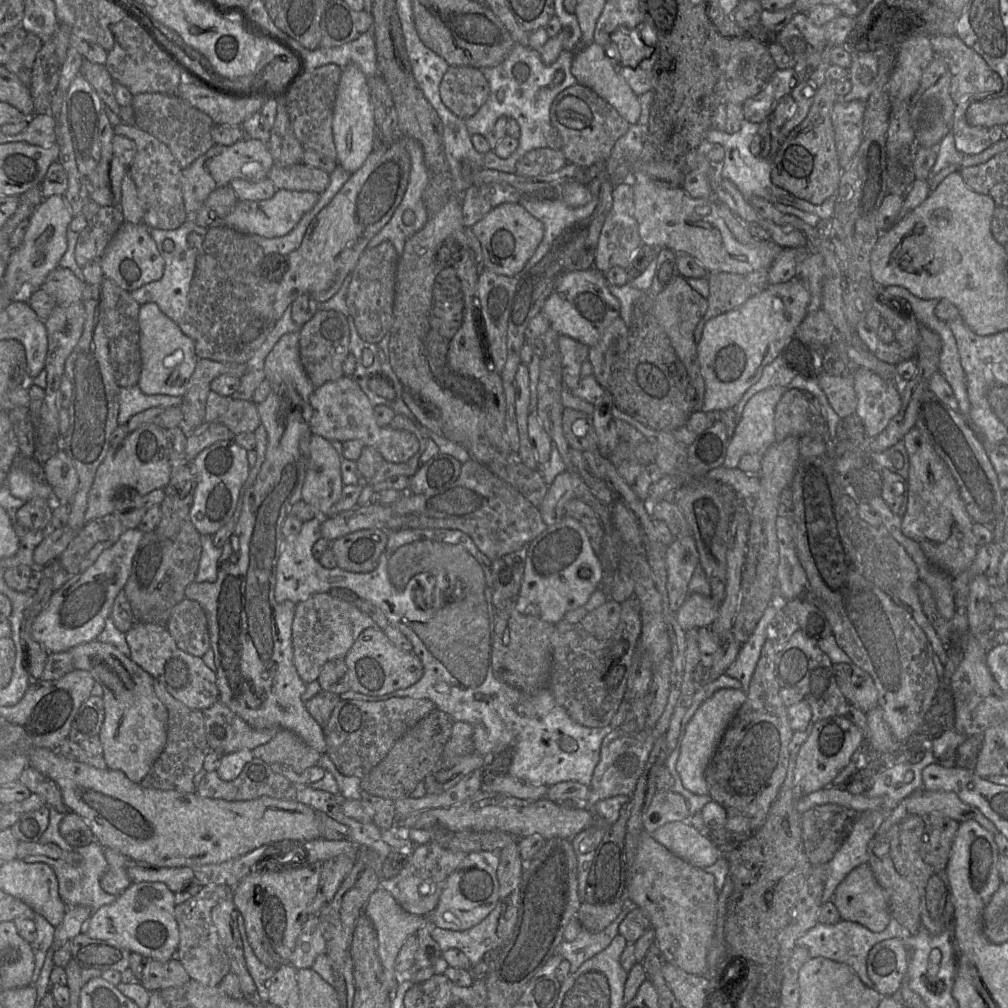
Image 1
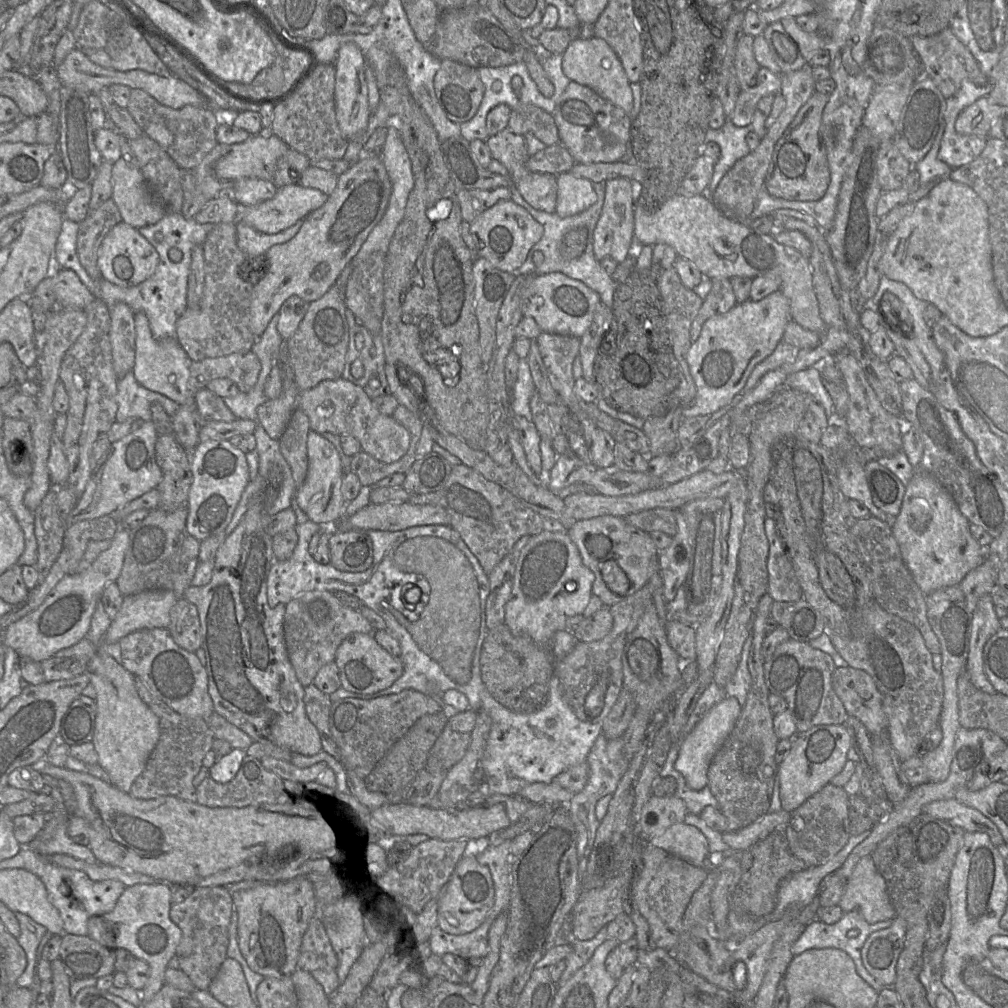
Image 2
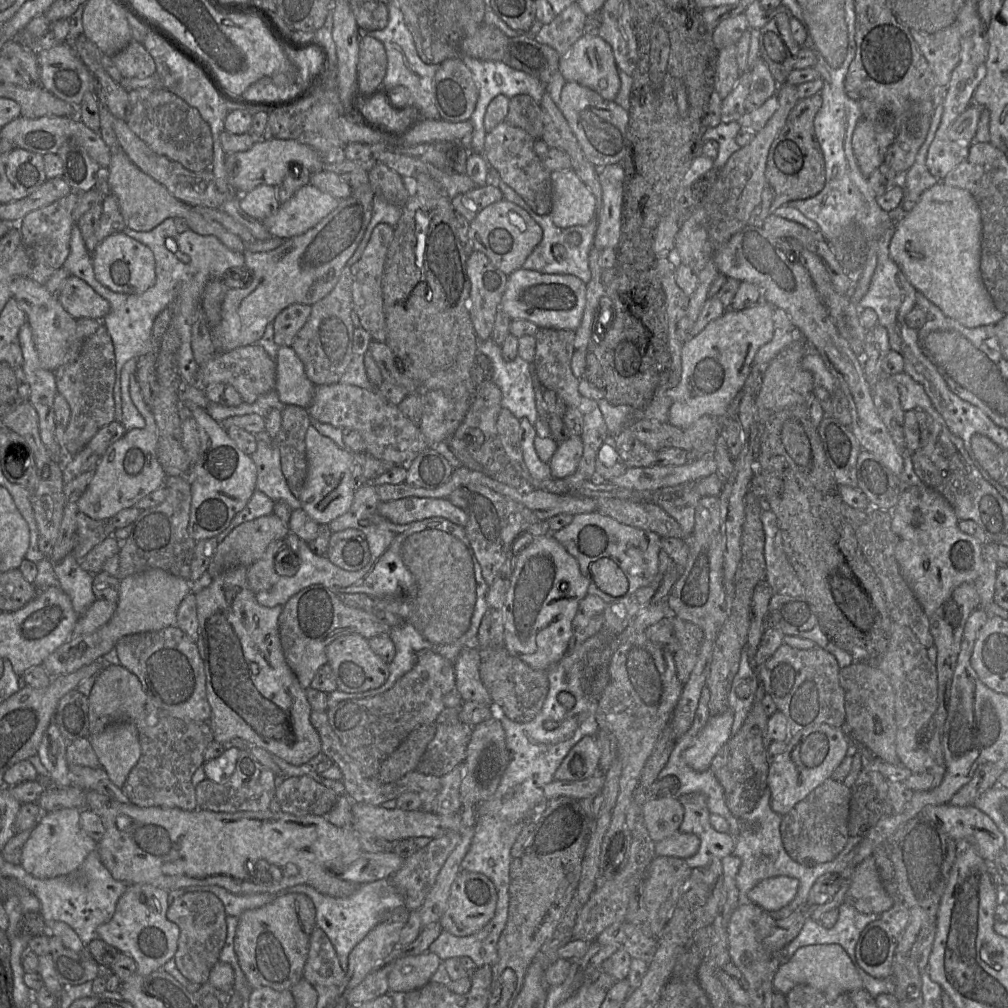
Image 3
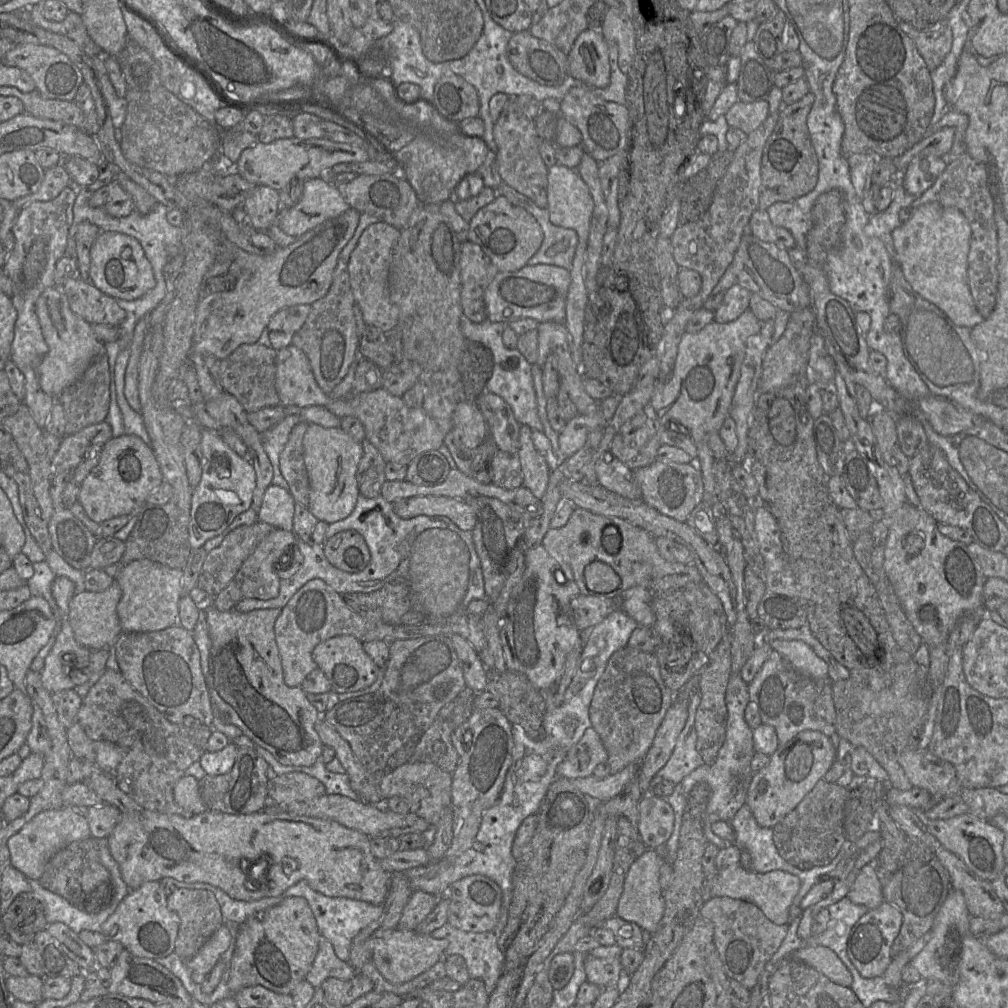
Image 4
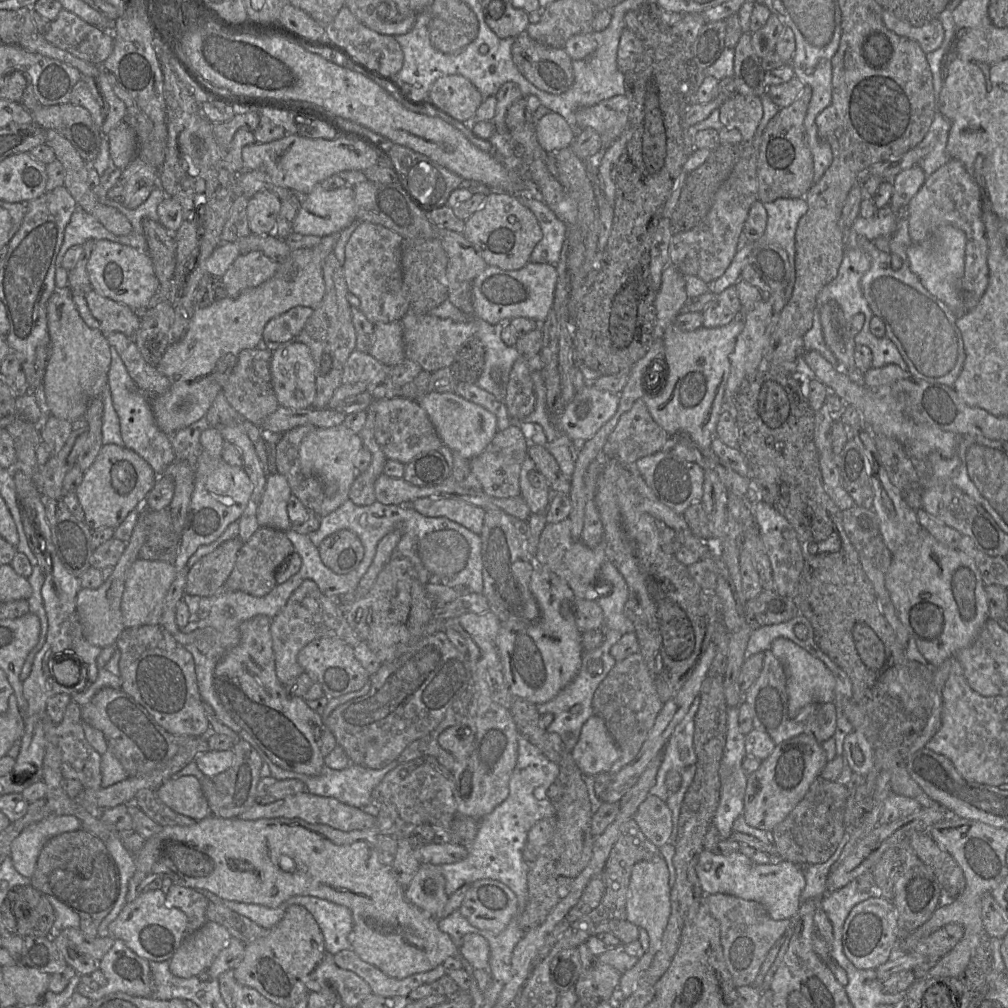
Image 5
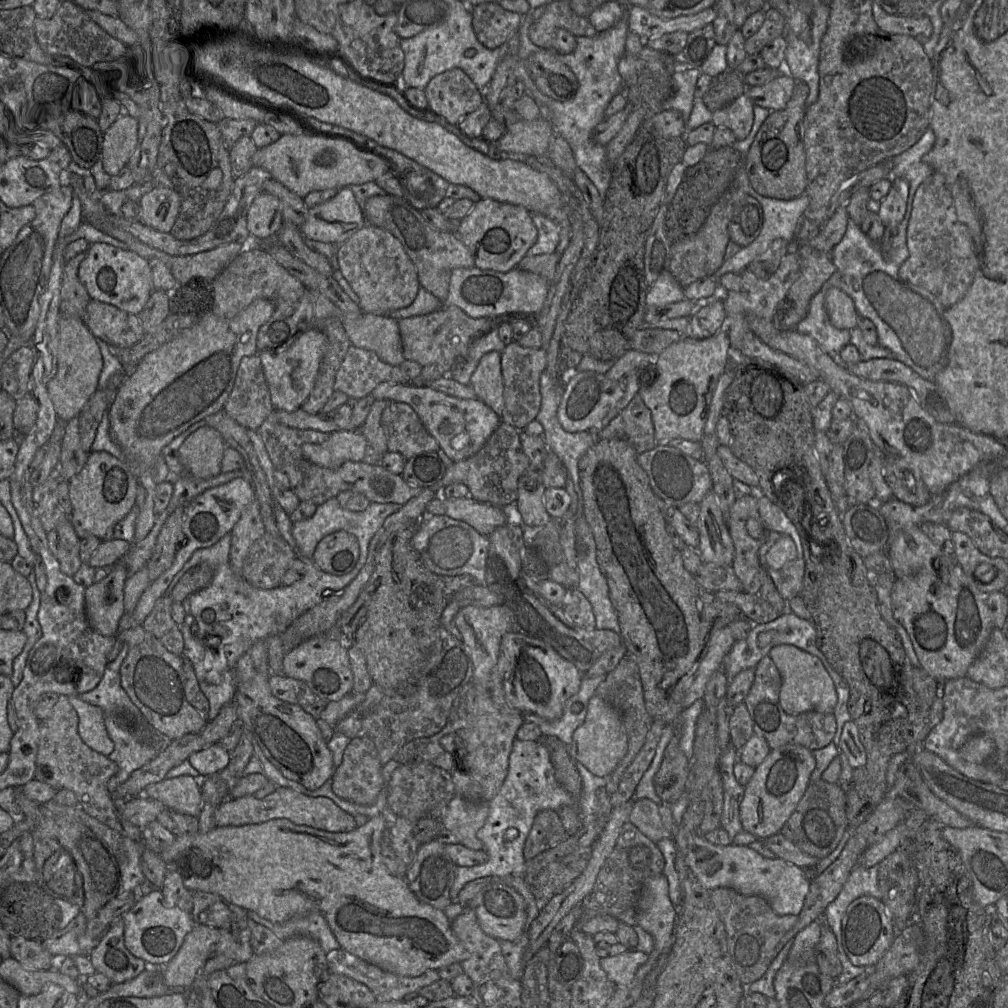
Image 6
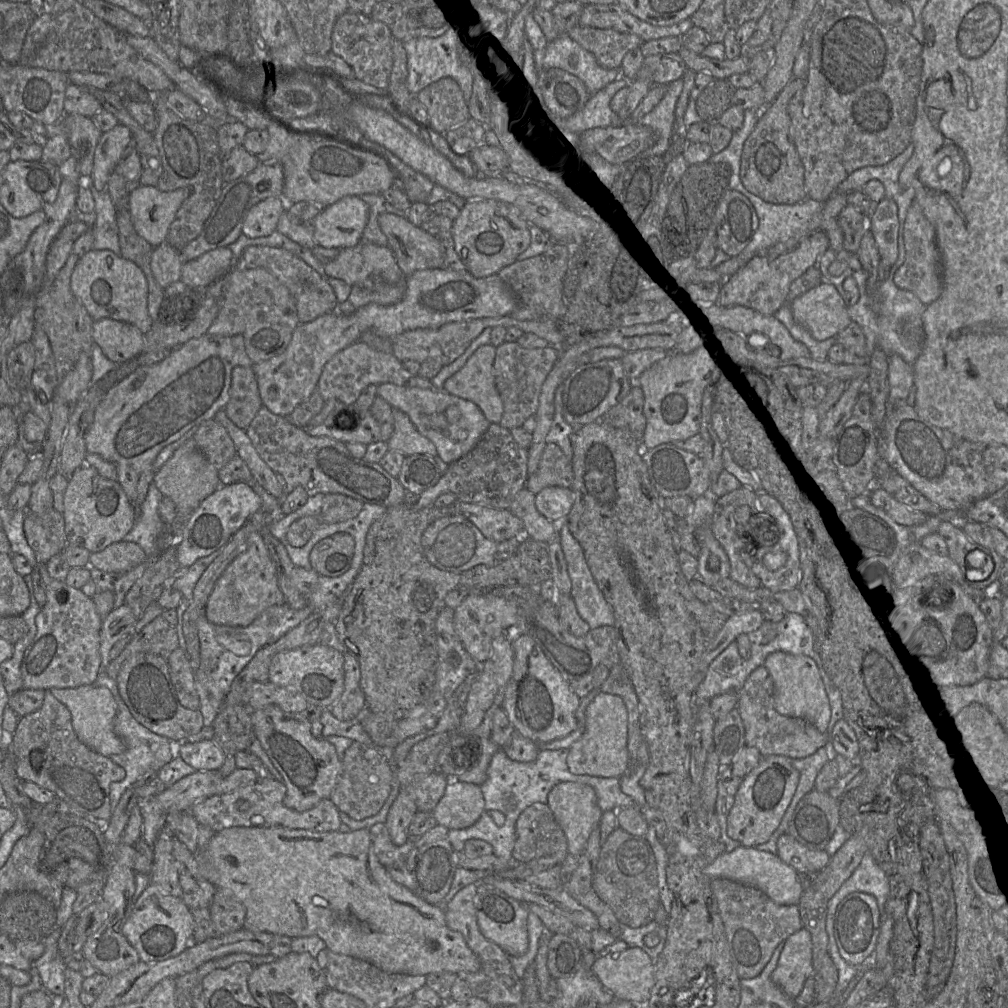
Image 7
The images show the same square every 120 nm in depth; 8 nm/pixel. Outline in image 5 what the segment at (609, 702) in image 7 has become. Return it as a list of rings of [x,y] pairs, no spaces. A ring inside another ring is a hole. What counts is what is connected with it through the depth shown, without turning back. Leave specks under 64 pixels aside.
[[[593,714],[583,724],[571,755],[583,775],[609,772],[619,757],[619,749],[600,716]]]

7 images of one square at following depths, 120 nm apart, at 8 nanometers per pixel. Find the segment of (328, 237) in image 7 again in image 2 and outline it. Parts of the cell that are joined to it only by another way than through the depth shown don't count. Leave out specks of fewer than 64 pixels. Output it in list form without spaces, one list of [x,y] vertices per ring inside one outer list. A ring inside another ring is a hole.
[[[292,184],[279,188],[275,197],[270,200],[254,206],[240,206],[240,221],[264,234],[277,234],[304,220],[327,200],[328,196],[317,189]]]

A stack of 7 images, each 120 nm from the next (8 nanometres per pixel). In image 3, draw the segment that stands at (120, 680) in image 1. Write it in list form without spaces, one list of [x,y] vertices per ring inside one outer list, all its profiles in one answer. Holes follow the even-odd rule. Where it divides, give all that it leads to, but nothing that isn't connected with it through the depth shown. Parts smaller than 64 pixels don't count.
[[[118,722],[108,725],[102,732],[89,735],[88,740],[100,767],[111,782],[122,788],[129,772],[141,756],[141,746],[135,725]]]

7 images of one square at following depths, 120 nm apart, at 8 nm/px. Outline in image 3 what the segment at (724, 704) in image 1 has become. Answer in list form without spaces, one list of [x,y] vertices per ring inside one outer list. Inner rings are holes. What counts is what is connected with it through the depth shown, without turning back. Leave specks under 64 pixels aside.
[[[731,710],[710,716],[696,740],[684,751],[684,762],[697,772],[709,770],[713,758],[732,736],[733,721]]]

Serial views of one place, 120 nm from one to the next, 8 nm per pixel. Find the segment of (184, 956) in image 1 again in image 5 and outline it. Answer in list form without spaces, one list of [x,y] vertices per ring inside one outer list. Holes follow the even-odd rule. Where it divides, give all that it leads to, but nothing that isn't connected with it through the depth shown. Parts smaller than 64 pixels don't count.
[[[173,884],[166,893],[166,904],[180,909],[187,917],[186,935],[200,929],[208,920],[206,910],[210,901],[197,890]]]

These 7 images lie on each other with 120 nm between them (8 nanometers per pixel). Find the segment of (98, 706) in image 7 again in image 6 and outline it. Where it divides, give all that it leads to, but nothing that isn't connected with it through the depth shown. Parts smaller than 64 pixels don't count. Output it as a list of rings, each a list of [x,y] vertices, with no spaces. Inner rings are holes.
[[[78,694],[68,696],[68,700],[77,712],[78,734],[83,742],[108,757],[114,749],[114,743],[108,736],[102,709],[81,700]]]

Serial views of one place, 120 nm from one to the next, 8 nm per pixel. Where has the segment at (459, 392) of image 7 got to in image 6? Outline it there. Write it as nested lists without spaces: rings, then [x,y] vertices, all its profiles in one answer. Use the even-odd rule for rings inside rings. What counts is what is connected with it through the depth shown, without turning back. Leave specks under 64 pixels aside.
[[[490,351],[482,356],[469,385],[475,391],[477,399],[483,401],[501,417],[504,409],[504,385],[499,352]]]

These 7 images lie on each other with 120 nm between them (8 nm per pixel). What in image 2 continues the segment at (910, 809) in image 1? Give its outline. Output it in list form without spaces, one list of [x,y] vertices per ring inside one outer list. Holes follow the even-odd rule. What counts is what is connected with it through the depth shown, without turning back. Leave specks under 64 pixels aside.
[[[954,798],[927,804],[923,808],[922,814],[943,820],[965,832],[985,833],[995,847],[1004,843],[999,829],[990,819],[978,810],[967,807]]]

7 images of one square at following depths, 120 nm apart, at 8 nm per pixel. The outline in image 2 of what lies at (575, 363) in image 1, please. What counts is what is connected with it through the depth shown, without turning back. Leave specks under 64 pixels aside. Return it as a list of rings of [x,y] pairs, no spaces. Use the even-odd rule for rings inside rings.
[[[542,331],[535,339],[552,388],[581,424],[590,447],[596,425],[581,410],[582,399],[574,392],[573,362],[579,355],[580,338]]]

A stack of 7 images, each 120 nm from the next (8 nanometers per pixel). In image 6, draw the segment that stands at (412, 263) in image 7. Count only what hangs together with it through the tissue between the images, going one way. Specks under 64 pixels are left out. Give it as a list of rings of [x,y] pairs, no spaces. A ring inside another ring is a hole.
[[[388,193],[369,197],[364,206],[364,217],[367,224],[386,229],[401,242],[416,267],[420,286],[442,302],[448,296],[452,271],[475,267],[473,254],[456,233],[433,228],[404,197]]]

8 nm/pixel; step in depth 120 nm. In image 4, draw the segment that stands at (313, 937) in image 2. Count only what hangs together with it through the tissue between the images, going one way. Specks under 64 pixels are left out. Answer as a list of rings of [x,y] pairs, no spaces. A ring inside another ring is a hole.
[[[321,936],[318,952],[311,969],[305,977],[305,981],[317,989],[328,978],[348,981],[357,974],[357,971],[348,961],[345,962],[336,956],[332,944],[325,937]]]

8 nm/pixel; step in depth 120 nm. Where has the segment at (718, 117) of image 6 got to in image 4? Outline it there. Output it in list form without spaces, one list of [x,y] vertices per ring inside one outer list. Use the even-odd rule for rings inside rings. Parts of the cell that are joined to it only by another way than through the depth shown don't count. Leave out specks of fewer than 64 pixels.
[[[738,100],[725,113],[730,127],[739,128],[746,134],[757,129],[769,115],[767,100],[755,102],[742,102]]]

